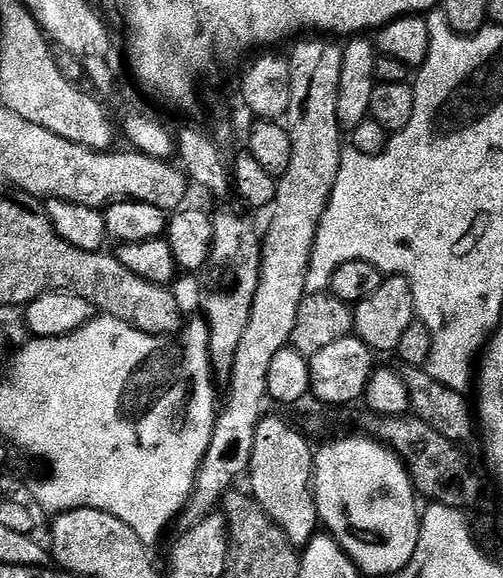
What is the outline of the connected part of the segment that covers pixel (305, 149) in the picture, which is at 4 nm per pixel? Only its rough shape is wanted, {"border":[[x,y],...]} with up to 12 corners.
{"border":[[339,40],[290,67],[290,168],[276,182],[228,402],[178,521],[248,472],[266,375],[291,342],[340,170]]}

